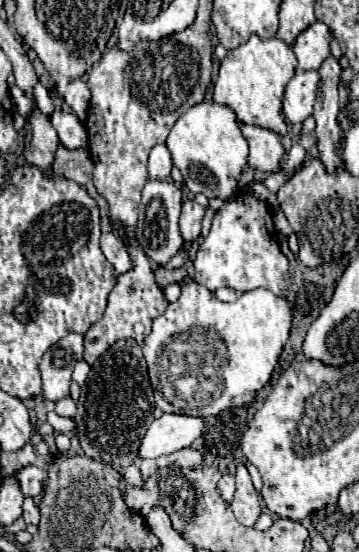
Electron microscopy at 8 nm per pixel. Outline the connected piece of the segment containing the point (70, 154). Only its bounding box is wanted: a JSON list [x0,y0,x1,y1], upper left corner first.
[53,143,109,217]

